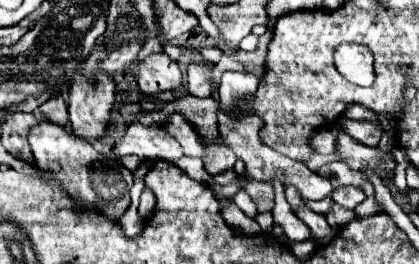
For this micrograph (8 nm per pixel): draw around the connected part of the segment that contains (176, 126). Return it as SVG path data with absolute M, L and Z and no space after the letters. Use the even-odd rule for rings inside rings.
M179 114L171 116L167 120L167 130L183 146L183 154L185 156L203 156L203 144L199 140L197 132L191 128L191 124L185 118L181 118Z

